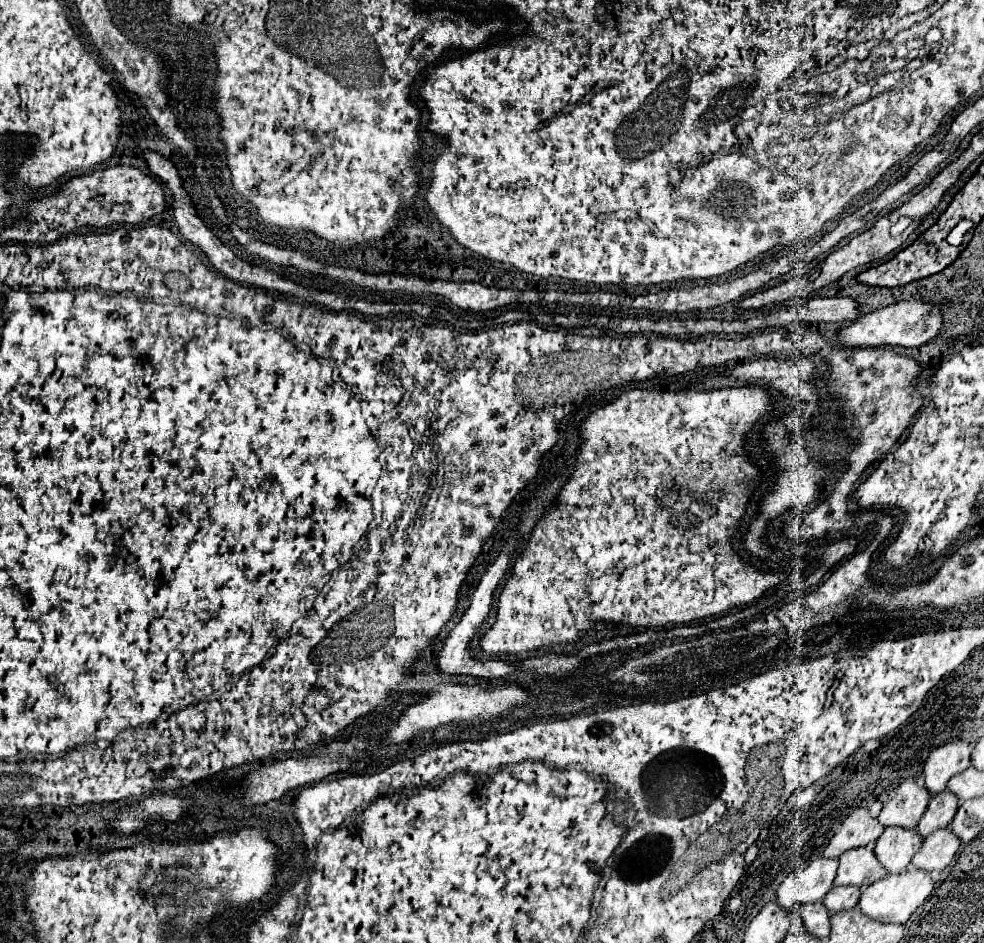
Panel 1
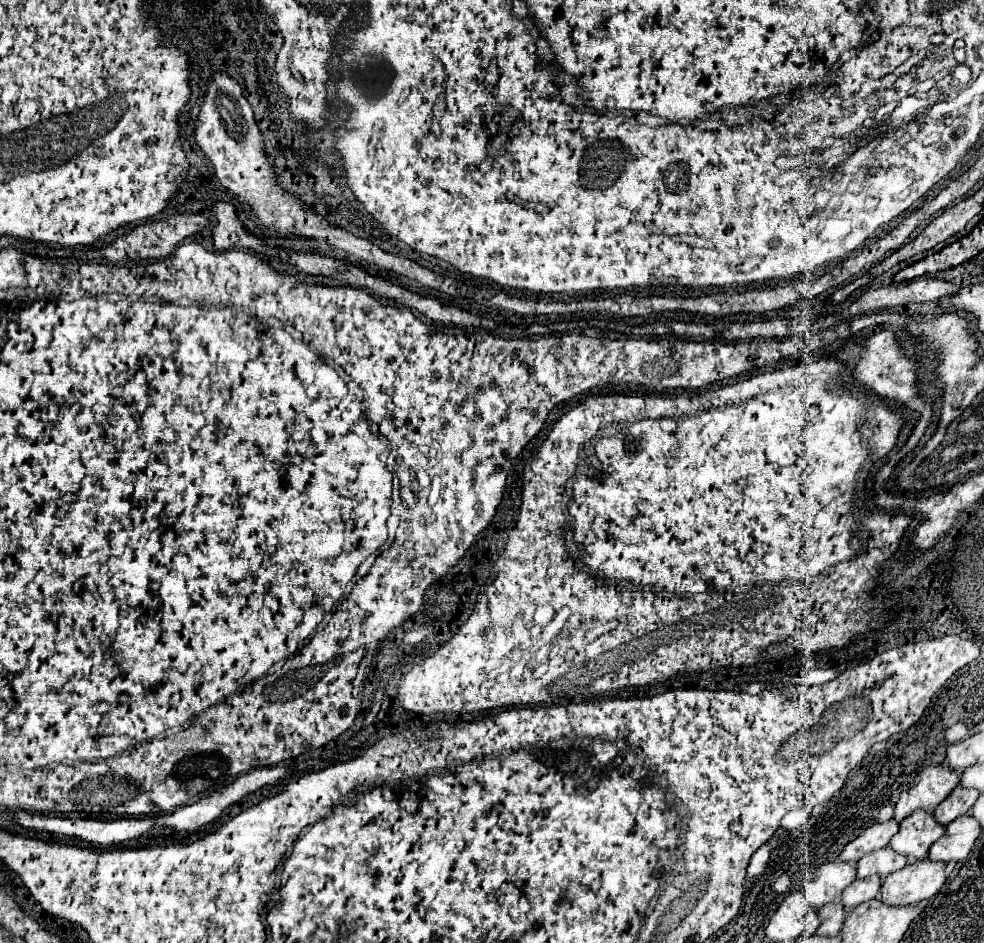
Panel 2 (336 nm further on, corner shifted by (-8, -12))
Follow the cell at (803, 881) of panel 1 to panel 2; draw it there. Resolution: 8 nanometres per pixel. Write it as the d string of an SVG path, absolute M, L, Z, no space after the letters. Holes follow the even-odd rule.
M830 862L822 866L822 874L806 884L804 898L812 908L840 900L844 888L856 880L856 866L850 862Z

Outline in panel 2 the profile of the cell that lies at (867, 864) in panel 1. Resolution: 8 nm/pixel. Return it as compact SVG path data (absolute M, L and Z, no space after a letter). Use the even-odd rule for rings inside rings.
M884 848L880 852L872 852L864 858L858 860L858 878L868 878L868 876L888 876L900 868L906 866L906 858L892 852L890 848Z

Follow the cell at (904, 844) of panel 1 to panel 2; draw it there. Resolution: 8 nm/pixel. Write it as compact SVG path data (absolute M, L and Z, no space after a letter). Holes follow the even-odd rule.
M914 812L900 822L900 830L890 840L890 848L910 860L924 860L930 846L944 834L944 826L936 824L934 814Z

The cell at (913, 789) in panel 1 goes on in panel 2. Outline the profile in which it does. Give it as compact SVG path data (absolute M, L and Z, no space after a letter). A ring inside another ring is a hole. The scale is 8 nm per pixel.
M928 766L920 772L918 784L904 790L894 810L894 820L902 822L914 810L934 812L936 806L948 798L948 794L958 786L960 774L952 772L948 766Z

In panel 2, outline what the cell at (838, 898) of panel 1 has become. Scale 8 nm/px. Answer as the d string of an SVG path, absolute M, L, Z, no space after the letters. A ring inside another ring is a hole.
M870 876L870 878L864 878L864 880L854 880L842 892L842 904L846 908L854 908L854 906L858 906L862 902L874 900L878 896L880 884L882 884L882 878L880 876Z

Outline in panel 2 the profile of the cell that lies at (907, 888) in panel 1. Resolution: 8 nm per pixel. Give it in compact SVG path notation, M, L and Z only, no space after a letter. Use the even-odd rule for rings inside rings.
M914 862L900 872L886 876L880 888L880 900L888 906L906 906L934 898L946 882L946 864Z

